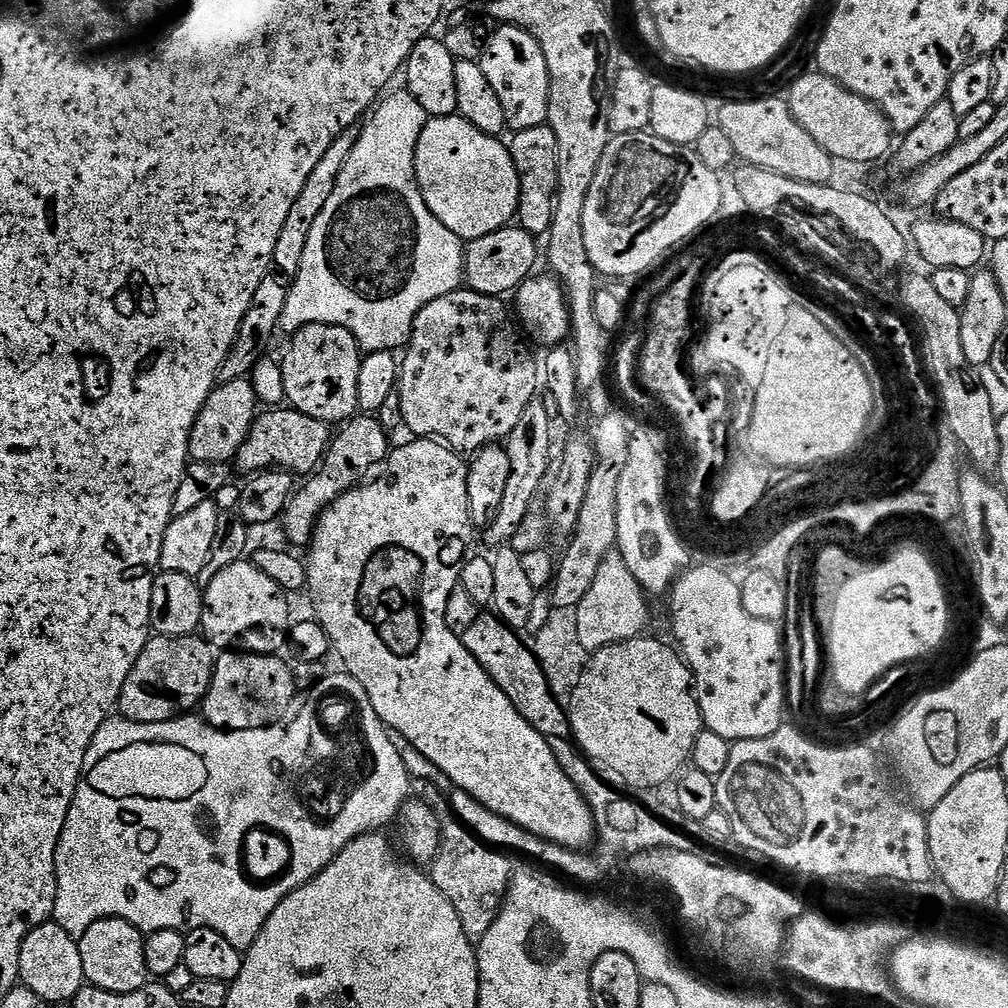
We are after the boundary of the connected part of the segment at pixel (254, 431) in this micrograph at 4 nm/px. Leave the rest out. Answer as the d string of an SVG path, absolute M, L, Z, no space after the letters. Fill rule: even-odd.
M276 406L264 411L257 415L246 442L242 442L234 461L235 467L240 467L247 474L269 470L291 470L296 474L315 472L332 443L334 432L329 424L297 412L291 406Z

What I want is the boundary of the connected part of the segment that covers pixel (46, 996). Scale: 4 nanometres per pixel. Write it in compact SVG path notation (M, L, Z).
M54 922L30 930L22 942L18 980L23 987L39 994L49 1006L75 1001L78 990L86 984L77 937L66 934L66 930Z

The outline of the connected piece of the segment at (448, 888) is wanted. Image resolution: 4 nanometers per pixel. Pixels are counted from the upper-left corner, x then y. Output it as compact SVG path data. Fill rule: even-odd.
M445 823L440 829L440 845L436 857L432 859L430 875L434 886L446 894L450 906L458 910L458 919L462 921L462 930L466 930L466 938L479 942L486 938L486 930L494 926L494 918L498 918L508 894L508 883L514 875L514 867L504 857L507 855L503 851L486 844L463 823L455 823Z

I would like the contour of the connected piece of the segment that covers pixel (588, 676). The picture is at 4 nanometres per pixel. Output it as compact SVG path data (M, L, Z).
M645 634L635 636L633 640L623 640L617 644L611 644L605 648L591 653L589 662L582 674L581 681L578 682L577 688L572 692L566 701L566 711L568 721L572 727L572 736L581 753L589 761L595 762L597 765L605 764L612 772L617 772L624 780L633 780L636 784L641 784L644 788L656 788L659 784L675 781L678 773L689 763L692 751L694 750L694 742L698 738L698 734L702 731L702 721L700 719L700 707L696 701L696 693L694 691L694 677L691 668L688 667L683 655L671 643L663 644L660 640L651 640L651 635Z

